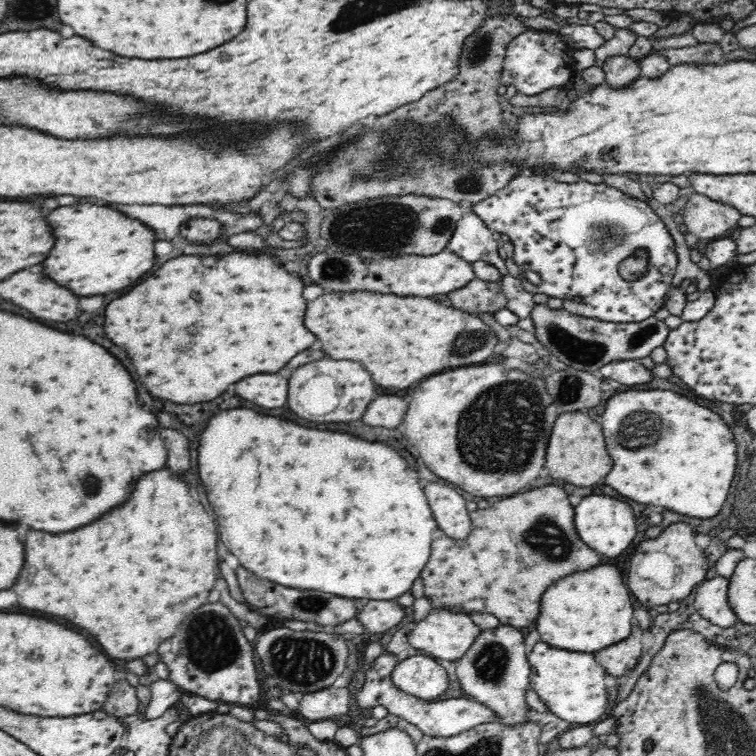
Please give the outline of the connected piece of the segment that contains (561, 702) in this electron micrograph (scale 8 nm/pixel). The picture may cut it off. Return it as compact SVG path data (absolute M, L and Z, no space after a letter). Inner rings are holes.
M537 642L528 656L530 663L530 689L546 704L552 715L574 726L596 724L608 710L608 688L606 687L606 670L596 661L590 653L569 652L562 648L550 648L544 642Z

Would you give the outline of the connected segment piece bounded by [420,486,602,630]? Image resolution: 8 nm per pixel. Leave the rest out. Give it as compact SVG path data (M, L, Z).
M542 486L542 488L536 488L536 490L530 490L530 492L524 492L524 494L516 494L516 496L510 496L510 498L504 498L496 504L492 504L490 508L486 510L476 510L476 512L470 512L470 520L472 520L472 532L466 540L434 540L432 542L432 556L428 560L428 564L422 568L422 582L424 584L424 594L426 597L430 597L432 608L446 608L452 611L468 613L471 612L487 612L493 614L502 625L510 625L516 627L519 630L526 630L532 622L536 620L538 616L538 608L540 608L540 596L542 592L556 580L572 574L572 572L578 572L578 570L588 570L596 564L600 564L600 554L592 548L588 548L580 536L576 534L576 528L574 528L574 508L572 504L568 502L568 494L560 488L560 486Z

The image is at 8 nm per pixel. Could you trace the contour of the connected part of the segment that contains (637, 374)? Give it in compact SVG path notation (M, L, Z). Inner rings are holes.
M640 360L608 362L599 370L602 377L611 378L620 384L626 384L626 386L655 382L655 379L652 378L652 371L642 365Z

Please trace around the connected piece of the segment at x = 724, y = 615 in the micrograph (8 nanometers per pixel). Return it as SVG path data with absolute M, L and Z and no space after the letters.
M716 575L696 587L695 607L706 620L730 628L738 620L727 597L729 578Z

